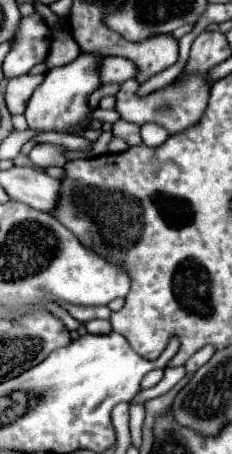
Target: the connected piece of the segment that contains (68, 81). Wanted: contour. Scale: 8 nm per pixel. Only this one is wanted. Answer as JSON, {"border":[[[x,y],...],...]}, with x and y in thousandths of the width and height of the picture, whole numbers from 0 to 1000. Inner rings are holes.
{"border":[[[345,117],[319,134],[267,143],[267,148],[233,148],[207,156],[207,165],[190,170],[181,187],[164,187],[164,196],[147,200],[121,222],[103,247],[121,280],[155,284],[155,289],[241,289],[241,293],[319,293],[336,284],[336,275],[353,271],[388,271],[397,267],[397,249],[405,236],[379,231],[379,214],[388,205],[405,205],[414,196],[440,192],[440,174],[431,174],[431,139],[448,126],[431,121],[397,121],[397,117]]]}

